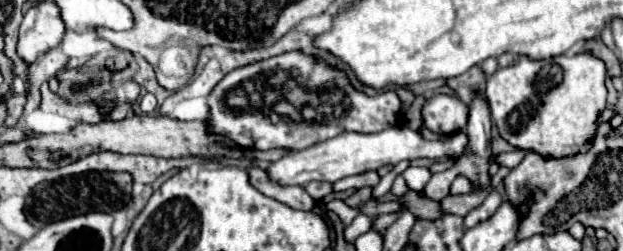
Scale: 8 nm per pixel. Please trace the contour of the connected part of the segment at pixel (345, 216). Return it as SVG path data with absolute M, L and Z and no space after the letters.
M333 200L333 202L329 202L327 206L323 206L323 204L321 204L321 208L323 208L323 210L333 210L333 212L343 220L343 224L345 224L345 226L349 226L349 224L353 222L353 218L361 212L361 210L355 210L355 208L347 206L343 200Z

